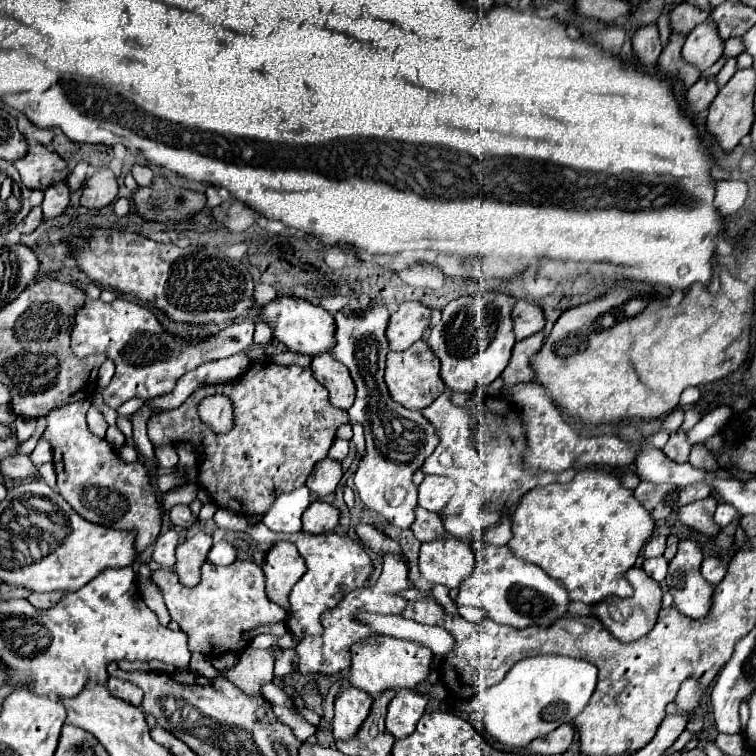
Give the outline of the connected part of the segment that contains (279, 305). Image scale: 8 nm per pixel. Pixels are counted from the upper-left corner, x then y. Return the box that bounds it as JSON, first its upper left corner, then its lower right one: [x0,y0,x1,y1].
[262,296,334,356]

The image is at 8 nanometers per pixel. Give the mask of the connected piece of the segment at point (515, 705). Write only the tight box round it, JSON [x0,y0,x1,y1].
[482,656,598,748]

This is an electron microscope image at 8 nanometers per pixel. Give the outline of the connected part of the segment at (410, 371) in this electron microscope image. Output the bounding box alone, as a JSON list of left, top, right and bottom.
[384,340,446,410]

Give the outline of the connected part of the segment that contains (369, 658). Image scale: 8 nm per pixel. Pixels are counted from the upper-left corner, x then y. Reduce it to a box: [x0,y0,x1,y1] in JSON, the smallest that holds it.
[350,634,432,698]

